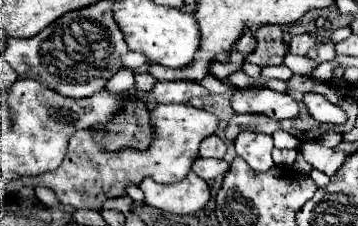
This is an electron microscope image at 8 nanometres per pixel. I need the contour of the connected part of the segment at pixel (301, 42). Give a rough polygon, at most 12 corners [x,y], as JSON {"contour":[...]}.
{"contour":[[300,34],[290,40],[290,52],[306,56],[316,38]]}

